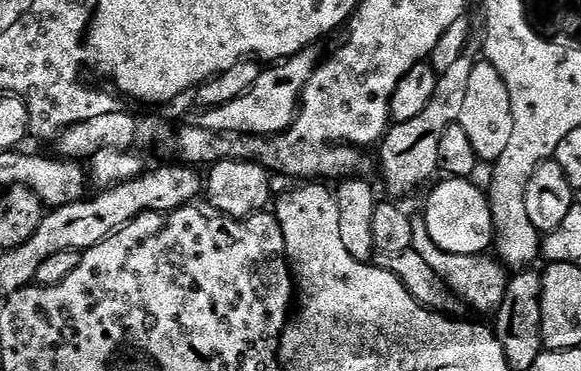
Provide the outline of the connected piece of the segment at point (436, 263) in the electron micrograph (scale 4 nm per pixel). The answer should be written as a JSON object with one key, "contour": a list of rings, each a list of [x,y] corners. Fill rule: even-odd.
{"contour":[[[418,213],[413,216],[411,229],[414,238],[412,250],[422,257],[422,261],[425,261],[426,265],[430,265],[441,282],[451,291],[451,294],[453,291],[458,298],[480,313],[492,315],[499,310],[500,304],[505,300],[510,278],[509,270],[503,263],[488,253],[483,255],[454,254],[438,249],[433,238],[430,237],[423,214]]]}

